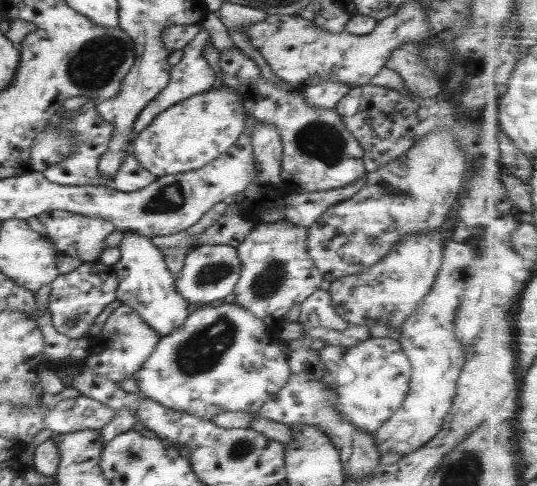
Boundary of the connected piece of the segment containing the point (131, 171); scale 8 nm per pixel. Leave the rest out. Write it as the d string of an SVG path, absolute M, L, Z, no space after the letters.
M132 140L128 142L124 163L120 165L120 169L114 175L114 180L112 180L110 187L120 192L134 192L153 184L156 180L158 180L156 175L145 170L138 163L138 159L134 155Z

